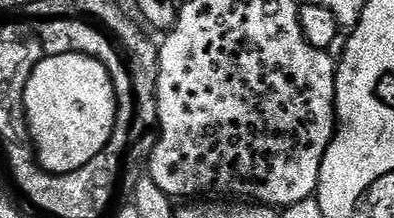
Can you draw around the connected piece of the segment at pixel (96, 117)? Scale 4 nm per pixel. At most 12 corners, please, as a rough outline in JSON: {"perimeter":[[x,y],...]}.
{"perimeter":[[90,55],[44,56],[24,92],[47,173],[106,147],[117,103]]}

